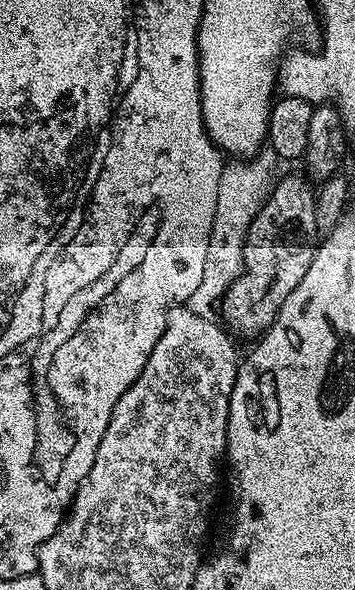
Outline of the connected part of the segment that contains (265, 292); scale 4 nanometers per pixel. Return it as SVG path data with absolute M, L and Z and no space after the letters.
M303 173L287 175L280 183L278 180L247 230L247 240L243 246L243 273L221 300L222 322L240 340L258 340L264 331L270 329L285 297L301 285L301 277L305 277L313 261L317 246L315 235L320 234L320 229L315 216L317 191L311 186L312 180Z

